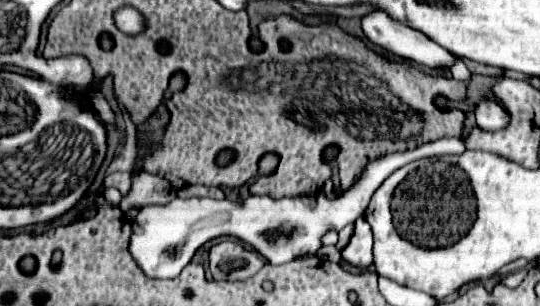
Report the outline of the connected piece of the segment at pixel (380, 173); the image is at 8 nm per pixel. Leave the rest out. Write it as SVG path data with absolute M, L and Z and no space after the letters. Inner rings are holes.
M441 138L423 148L419 146L415 150L395 152L391 156L379 158L379 162L371 162L371 166L367 166L367 170L353 184L353 188L349 188L335 200L327 200L323 194L317 194L313 198L299 196L299 198L281 198L281 200L273 200L269 196L251 196L245 202L213 200L213 198L187 198L187 200L175 198L165 206L143 206L139 216L135 218L135 224L141 230L131 234L129 252L145 276L159 278L159 280L179 276L199 246L223 234L251 244L275 266L291 262L301 256L315 256L315 252L321 246L321 236L329 228L341 230L343 226L355 222L365 212L373 192L395 170L421 158L443 156L443 154L463 154L465 150L467 148L461 138ZM223 204L231 206L231 208L225 208L225 214L223 214Z

